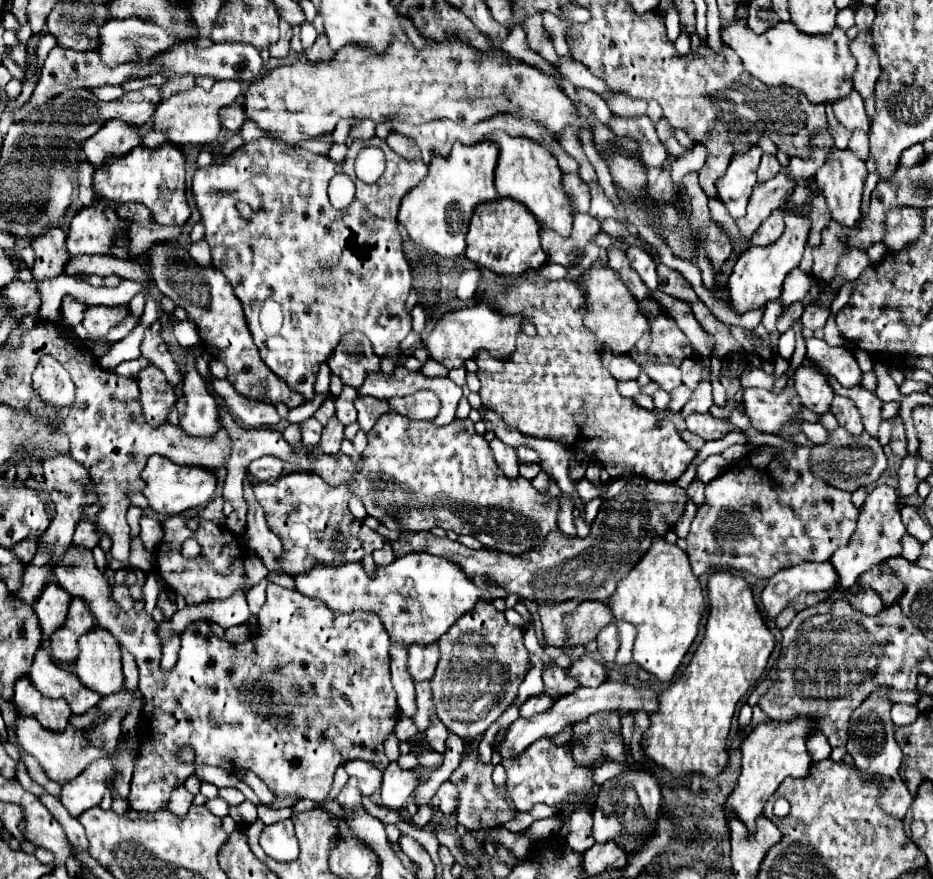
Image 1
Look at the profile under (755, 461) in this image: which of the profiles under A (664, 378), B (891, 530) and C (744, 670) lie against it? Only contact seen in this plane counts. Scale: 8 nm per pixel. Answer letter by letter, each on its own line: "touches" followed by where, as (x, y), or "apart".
A: apart
B: touches (850, 536)
C: touches (724, 570)

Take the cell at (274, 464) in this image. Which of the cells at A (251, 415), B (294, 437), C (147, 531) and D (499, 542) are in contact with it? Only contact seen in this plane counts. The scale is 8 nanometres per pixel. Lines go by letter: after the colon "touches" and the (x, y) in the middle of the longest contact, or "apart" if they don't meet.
A: apart
B: apart
C: apart
D: touches (261, 457)

